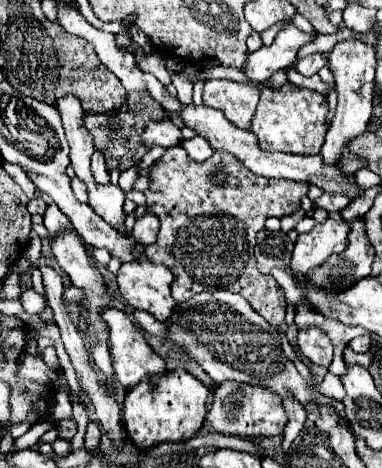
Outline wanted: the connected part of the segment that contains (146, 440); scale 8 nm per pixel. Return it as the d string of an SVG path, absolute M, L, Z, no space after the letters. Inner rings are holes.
M183 369L169 371L161 379L155 379L155 383L157 383L155 389L151 389L147 383L133 387L127 393L125 403L123 403L127 439L139 451L149 451L165 441L175 443L175 441L191 439L203 427L205 415L209 413L211 391L187 371Z

